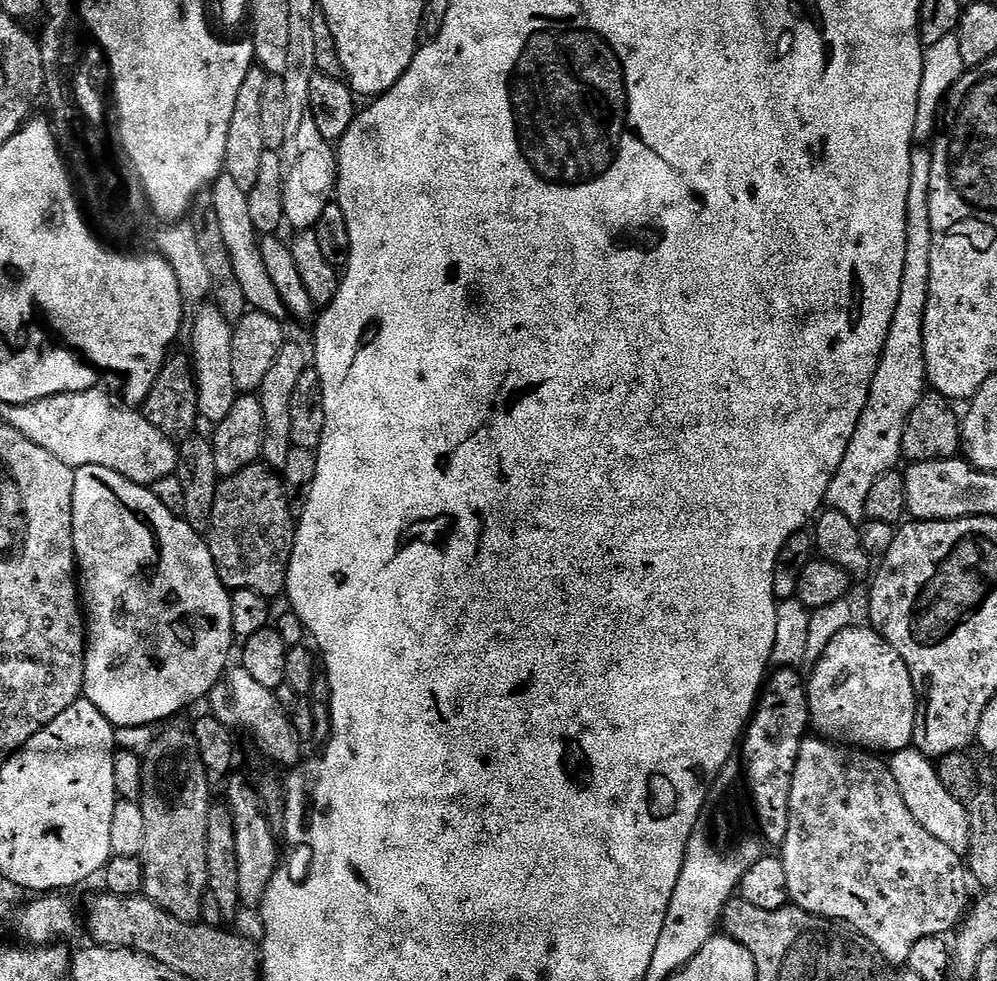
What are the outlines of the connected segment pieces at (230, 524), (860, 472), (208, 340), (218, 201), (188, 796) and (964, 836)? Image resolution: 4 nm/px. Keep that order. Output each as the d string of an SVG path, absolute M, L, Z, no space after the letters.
M257 462L238 470L238 474L223 477L206 533L218 578L229 590L254 590L269 598L283 597L288 587L288 563L296 541L296 526L277 469Z
M920 146L913 151L910 168L910 198L908 199L908 222L906 224L906 266L902 270L902 290L898 294L898 310L894 310L894 318L890 322L890 334L886 338L884 352L880 356L880 365L874 374L874 382L870 386L870 394L866 402L866 410L862 410L862 418L858 418L858 426L854 430L854 438L850 438L850 446L846 450L846 458L842 458L842 466L838 466L838 474L830 482L824 495L824 504L831 511L846 514L846 518L857 522L866 517L866 498L873 489L874 482L887 472L893 471L902 460L904 428L907 426L914 406L923 398L926 391L926 358L924 357L924 315L928 312L928 295L930 294L930 254L932 253L932 227L930 226L930 170L932 154L927 147Z
M209 302L195 313L196 321L192 324L192 349L190 355L196 371L196 393L200 403L200 415L212 426L220 423L230 414L230 406L234 406L238 395L234 386L234 374L230 372L230 350L232 349L232 329L234 327L216 308L215 303Z
M225 174L216 179L215 184L211 185L210 203L212 209L218 214L218 222L222 226L222 238L226 238L226 250L230 250L230 262L234 262L234 274L238 274L238 283L242 286L242 294L246 294L246 302L249 309L257 312L270 314L274 319L283 321L286 316L282 298L278 296L278 290L270 282L270 274L266 274L266 265L262 263L262 254L260 253L261 237L258 235L253 219L250 218L250 202L248 194L243 192L241 187L234 182L232 178Z
M168 728L152 745L148 748L148 753L143 753L142 759L144 765L142 766L142 794L139 798L140 809L142 814L146 818L146 846L142 853L143 873L144 873L144 885L143 895L148 899L153 900L156 905L162 910L166 910L170 914L174 914L180 920L190 920L193 922L201 919L200 911L204 908L204 896L209 895L208 890L208 819L210 818L210 810L214 803L214 797L212 797L212 788L214 788L213 781L208 779L208 771L204 765L204 759L202 758L202 750L198 746L198 738L195 731L189 730L188 732L184 728Z
M915 746L903 748L901 752L893 752L890 756L890 767L894 774L894 780L898 782L902 790L902 800L906 802L906 808L918 818L930 834L934 834L940 842L946 842L955 852L967 853L971 849L974 839L974 820L966 809L965 801L954 798L936 773L936 764L927 756L923 756Z

